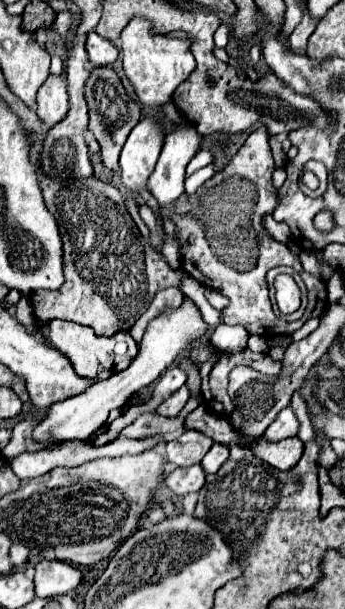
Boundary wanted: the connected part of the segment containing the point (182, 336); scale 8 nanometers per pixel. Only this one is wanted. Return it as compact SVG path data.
M183 299L183 303L177 309L169 309L149 323L139 343L139 353L125 371L115 373L107 381L93 383L91 387L87 387L87 391L83 391L83 395L73 395L71 399L55 403L49 415L35 427L33 437L37 441L47 441L49 437L59 437L65 441L75 441L75 439L83 441L91 437L105 425L111 409L119 409L139 389L157 381L195 341L199 341L207 333L207 329L209 325L203 321L197 305L191 299Z

